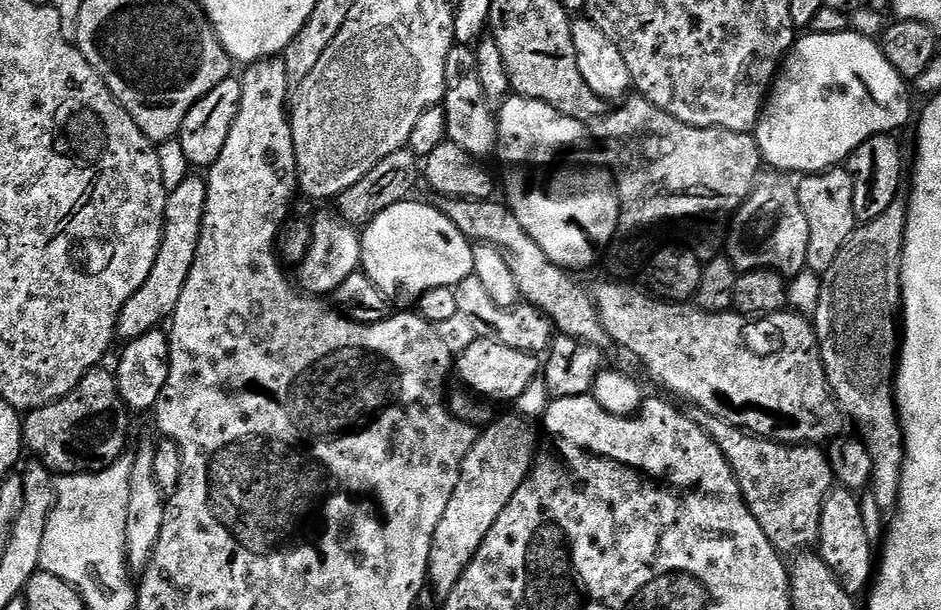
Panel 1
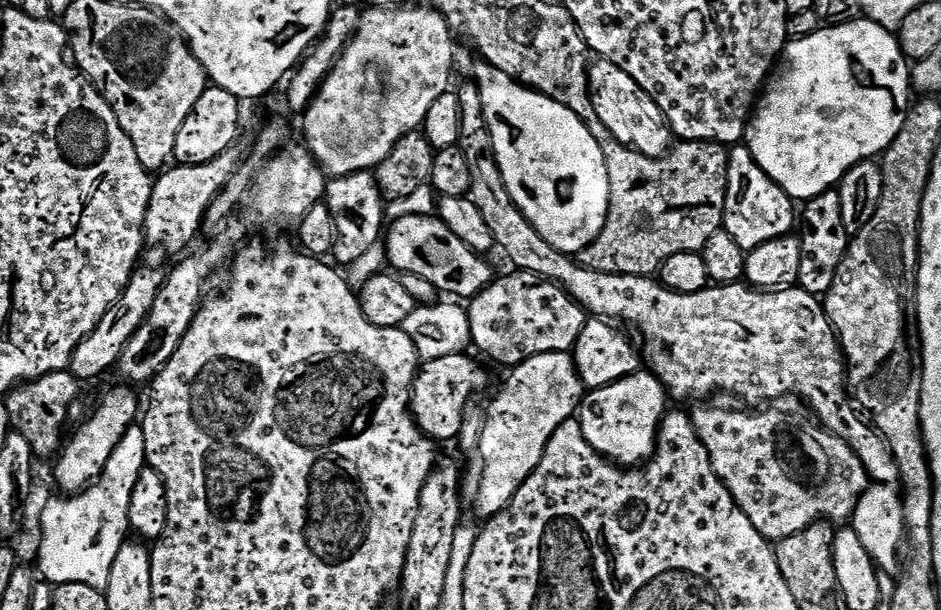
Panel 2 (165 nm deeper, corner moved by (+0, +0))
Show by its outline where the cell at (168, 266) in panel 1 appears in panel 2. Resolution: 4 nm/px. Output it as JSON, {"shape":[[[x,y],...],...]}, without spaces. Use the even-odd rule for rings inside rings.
{"shape":[[[160,266],[137,267],[118,302],[110,306],[110,310],[106,310],[102,322],[98,322],[96,329],[74,350],[70,371],[77,380],[96,380],[107,368],[115,369],[119,365],[120,356],[126,350],[130,338],[134,338],[134,334],[146,322],[154,306],[154,298],[158,298],[162,290],[165,275],[165,269]]]}

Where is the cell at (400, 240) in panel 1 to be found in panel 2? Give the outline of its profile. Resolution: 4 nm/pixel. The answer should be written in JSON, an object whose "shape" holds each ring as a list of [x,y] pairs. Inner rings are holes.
{"shape":[[[435,215],[407,216],[391,221],[386,232],[386,260],[397,268],[393,268],[397,273],[418,274],[418,278],[434,282],[441,294],[448,295],[449,292],[452,298],[477,296],[494,279],[494,271],[484,261],[487,259],[481,253],[470,250],[470,246],[466,246],[466,242],[462,242],[462,238],[458,238],[458,234],[454,234],[454,230]]]}

